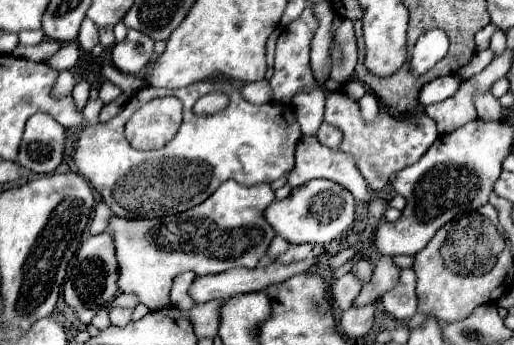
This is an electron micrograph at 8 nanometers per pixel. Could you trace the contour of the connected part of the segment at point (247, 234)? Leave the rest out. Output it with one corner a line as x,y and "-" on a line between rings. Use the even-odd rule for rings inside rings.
229,179
225,181
205,203
179,213
169,215
161,219
121,219
111,217
109,231
115,237
115,249
119,259
119,291
123,293
135,293
139,297
139,303
147,305
151,311
163,309
171,305
169,301
169,289
173,285
173,279
179,273
195,271
197,275
209,275
209,273
223,273
235,267
257,267
261,257
265,255
271,239
275,237
273,227
265,221
263,211
265,207
275,199
275,193
269,183
261,185
239,185
237,181

